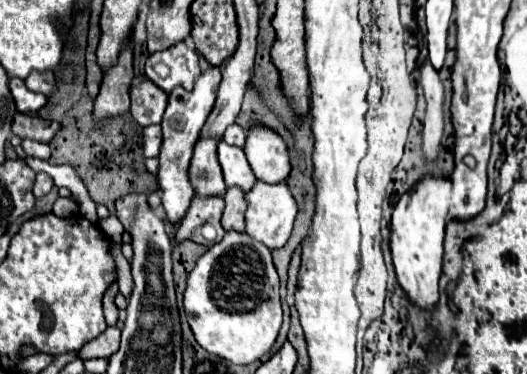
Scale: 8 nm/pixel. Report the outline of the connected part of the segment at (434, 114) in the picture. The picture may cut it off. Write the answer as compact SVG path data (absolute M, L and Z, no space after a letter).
M426 63L420 71L420 85L426 97L426 119L424 119L424 153L430 161L438 157L438 147L444 131L444 85L438 71Z

